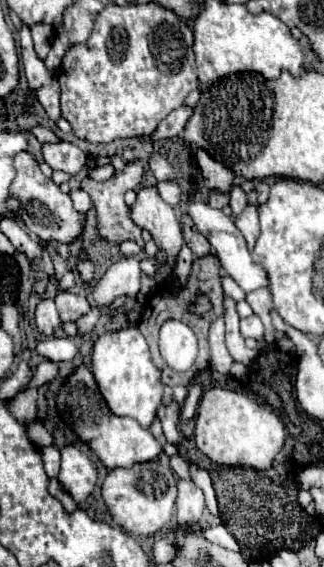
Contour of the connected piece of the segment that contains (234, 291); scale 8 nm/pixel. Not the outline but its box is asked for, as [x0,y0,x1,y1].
[222,276,246,302]

